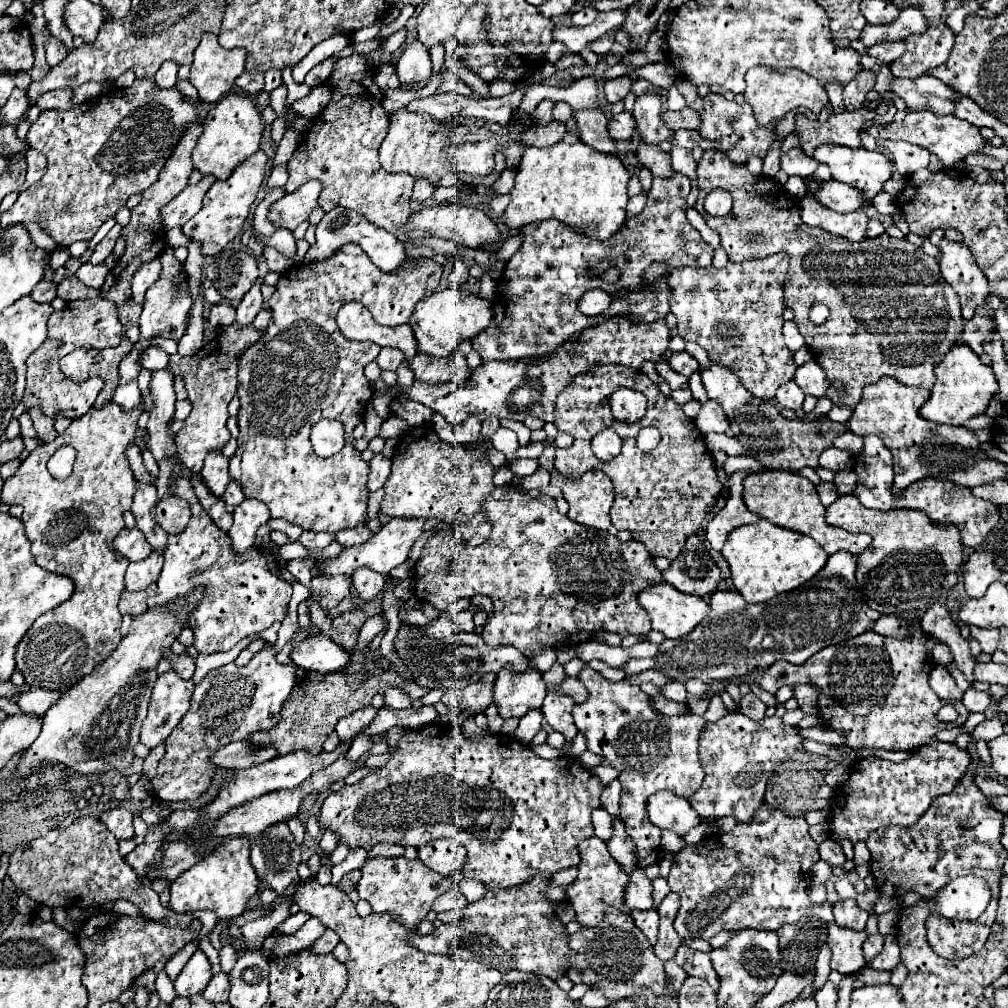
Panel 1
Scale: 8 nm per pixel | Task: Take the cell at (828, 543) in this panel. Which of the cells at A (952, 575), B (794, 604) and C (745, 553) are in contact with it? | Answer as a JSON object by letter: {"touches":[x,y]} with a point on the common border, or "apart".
{"A":{"touches":[849,531]},"B":{"touches":[844,550]},"C":{"touches":[797,531]}}

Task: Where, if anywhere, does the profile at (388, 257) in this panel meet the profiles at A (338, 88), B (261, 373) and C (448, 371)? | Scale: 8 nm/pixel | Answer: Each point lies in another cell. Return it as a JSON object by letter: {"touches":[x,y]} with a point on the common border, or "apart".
{"A":{"touches":[369,221]},"B":{"touches":[361,248]},"C":"apart"}

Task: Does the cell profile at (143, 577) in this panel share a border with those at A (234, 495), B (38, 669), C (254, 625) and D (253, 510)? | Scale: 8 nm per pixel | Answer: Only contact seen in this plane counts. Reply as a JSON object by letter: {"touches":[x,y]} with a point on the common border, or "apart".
{"A":"apart","B":{"touches":[124,575]},"C":{"touches":[160,572]},"D":"apart"}

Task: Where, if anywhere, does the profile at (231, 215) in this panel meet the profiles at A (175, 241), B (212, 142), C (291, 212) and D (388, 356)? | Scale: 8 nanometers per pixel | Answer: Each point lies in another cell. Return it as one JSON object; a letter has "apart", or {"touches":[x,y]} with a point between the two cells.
{"A":{"touches":[184,234]},"B":{"touches":[236,166]},"C":"apart","D":"apart"}

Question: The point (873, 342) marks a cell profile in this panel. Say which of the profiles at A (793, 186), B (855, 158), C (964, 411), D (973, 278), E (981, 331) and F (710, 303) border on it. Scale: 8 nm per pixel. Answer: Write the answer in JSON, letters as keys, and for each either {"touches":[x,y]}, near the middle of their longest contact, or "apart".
{"A":{"touches":[789,193]},"B":"apart","C":{"touches":[940,362]},"D":{"touches":[956,295]},"E":{"touches":[961,331]},"F":{"touches":[759,259]}}

